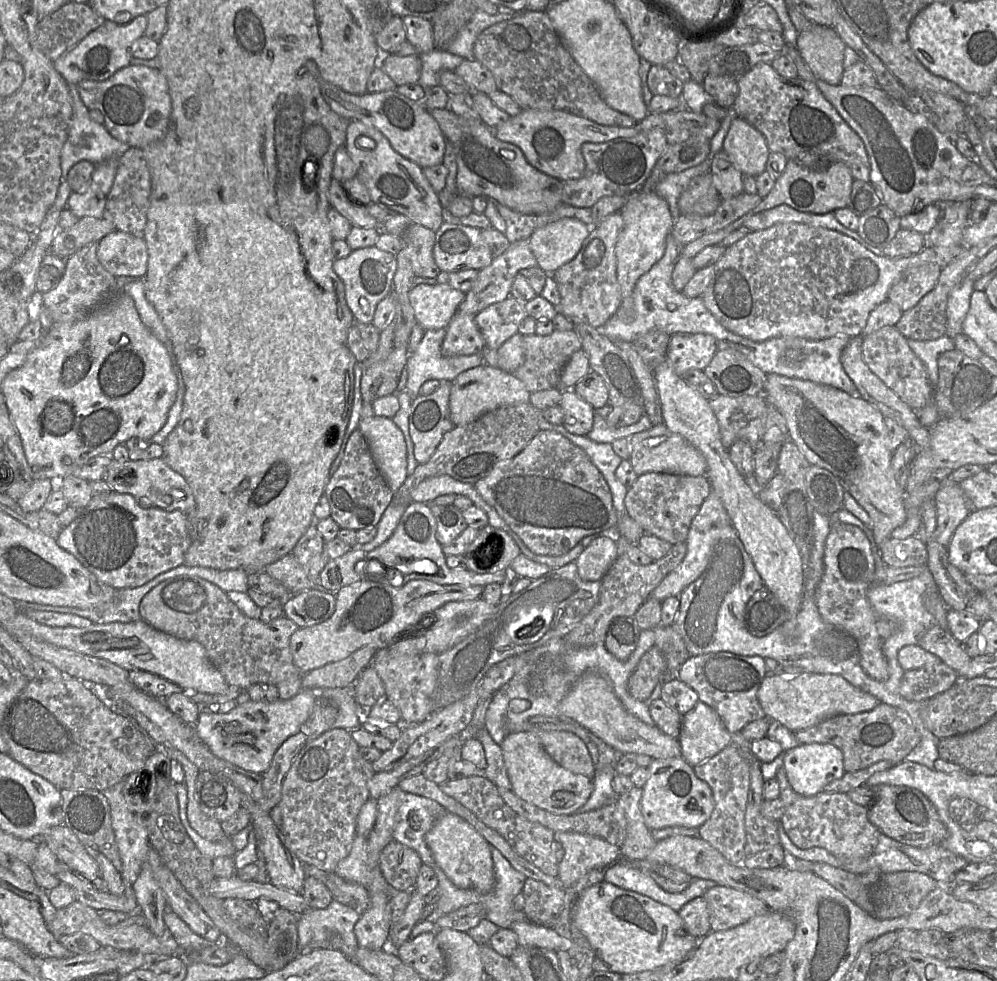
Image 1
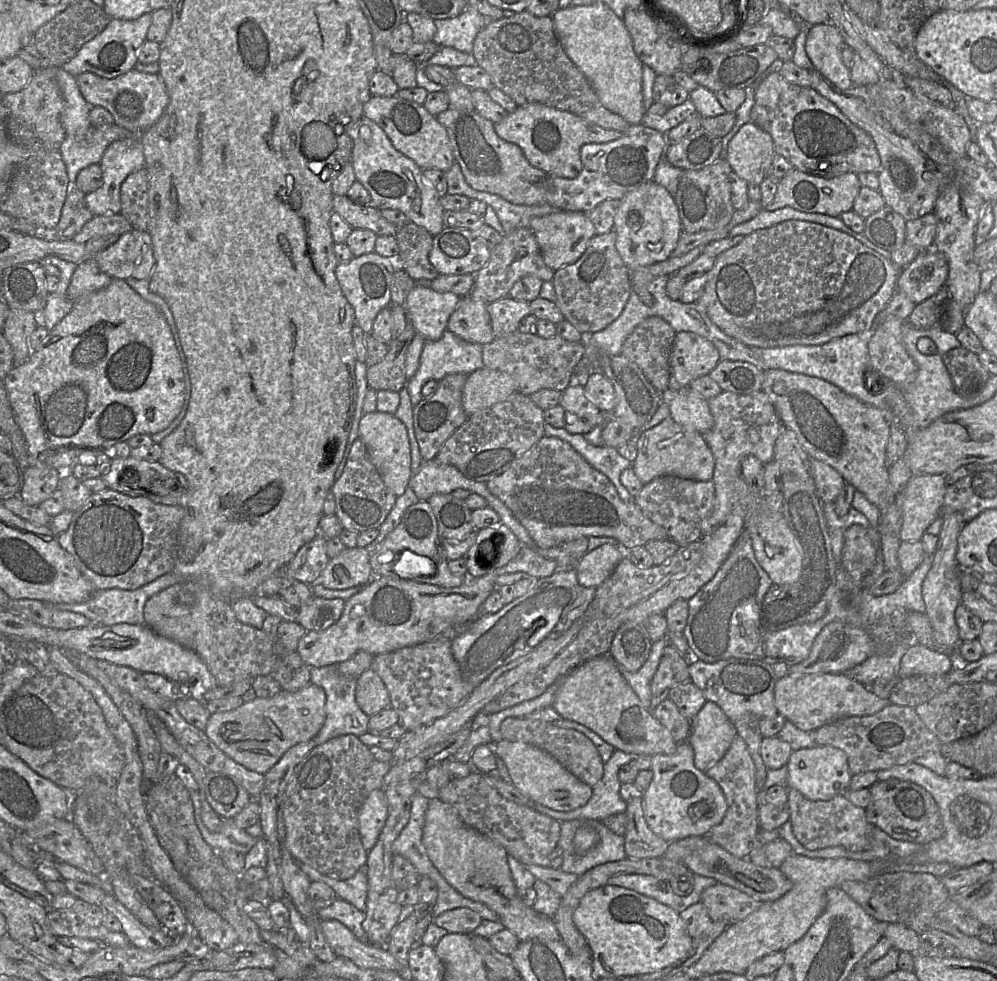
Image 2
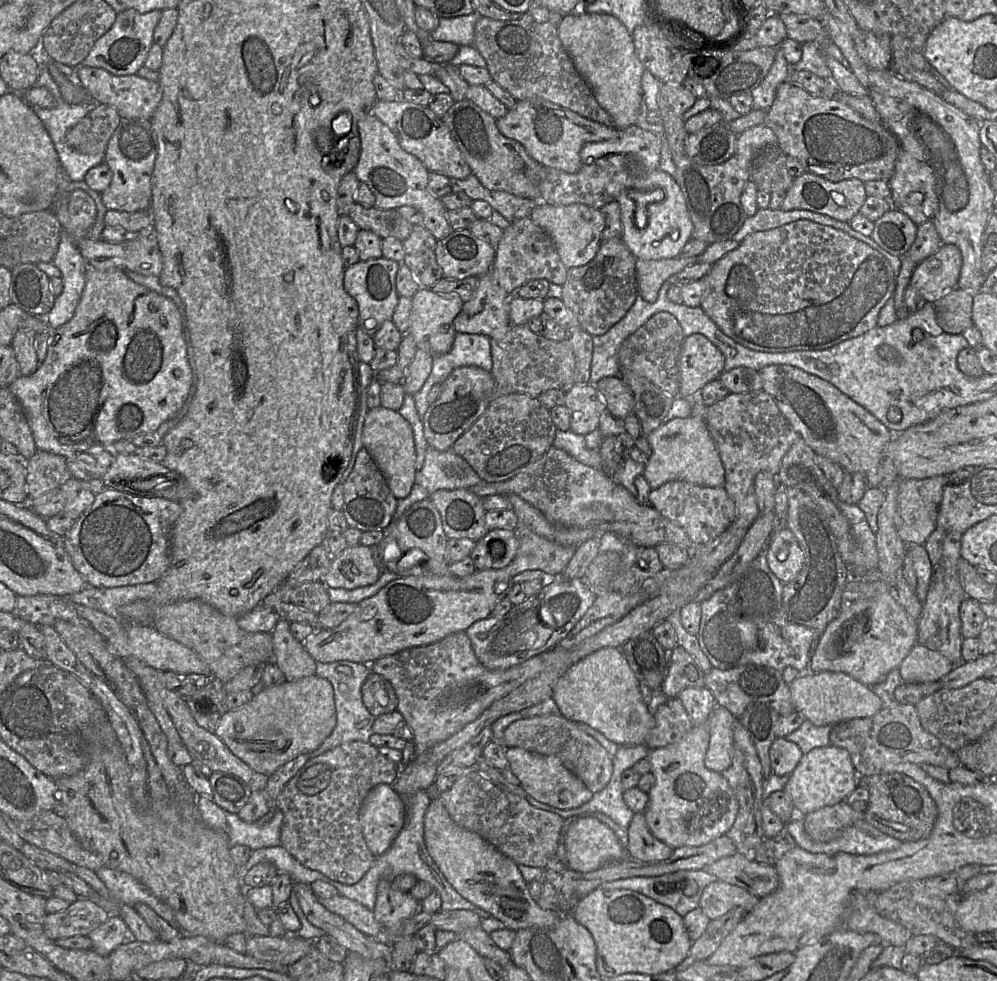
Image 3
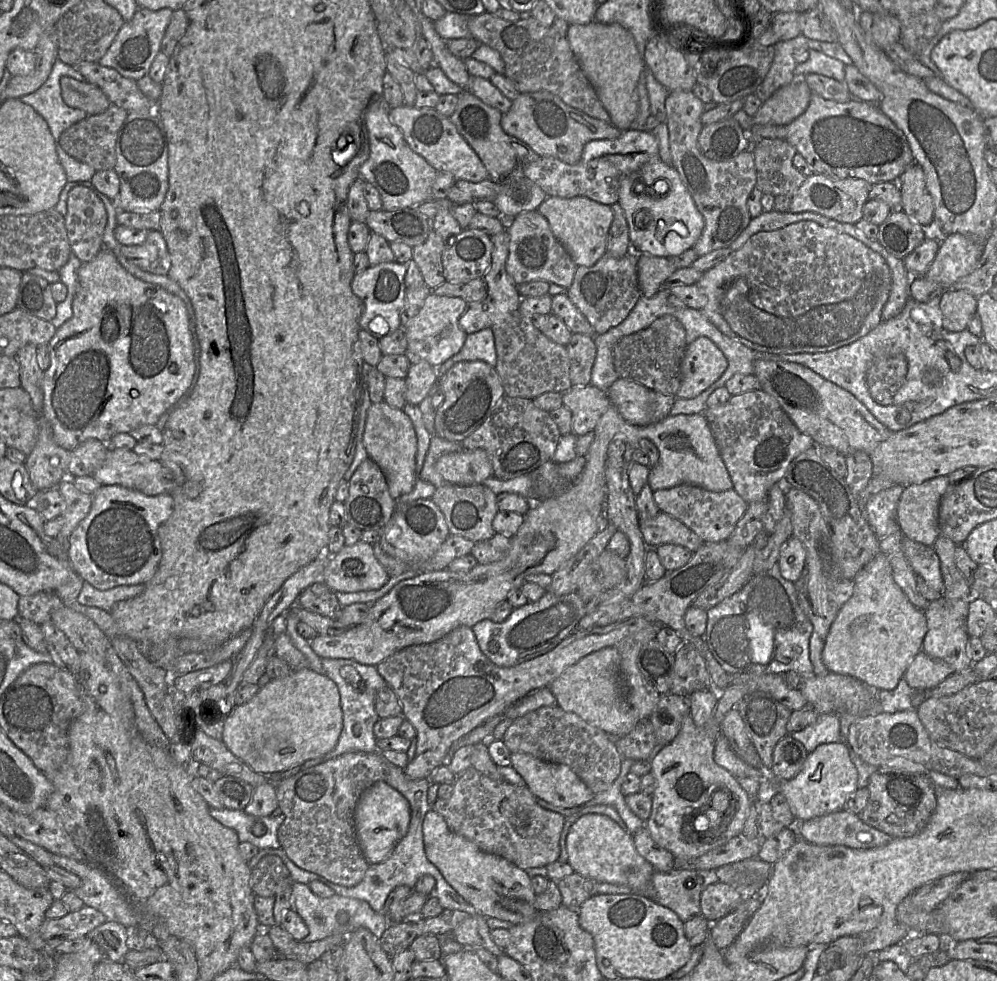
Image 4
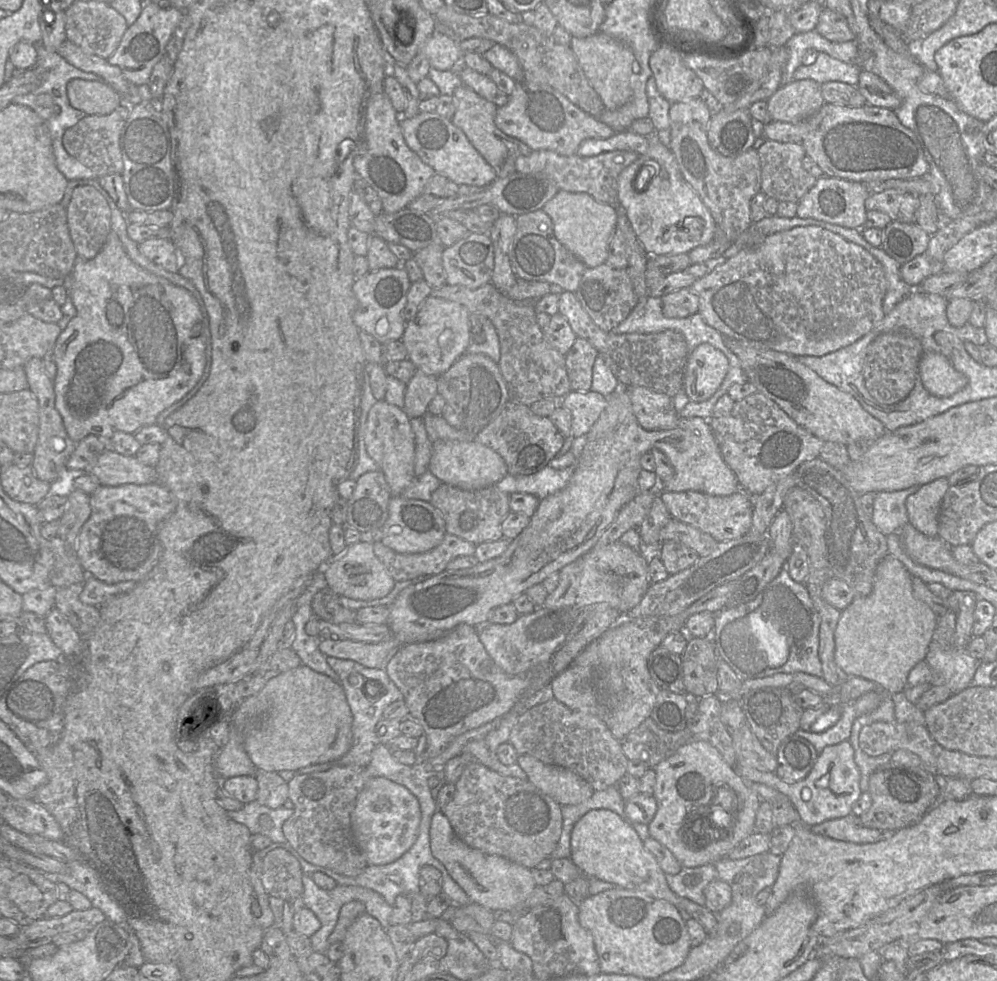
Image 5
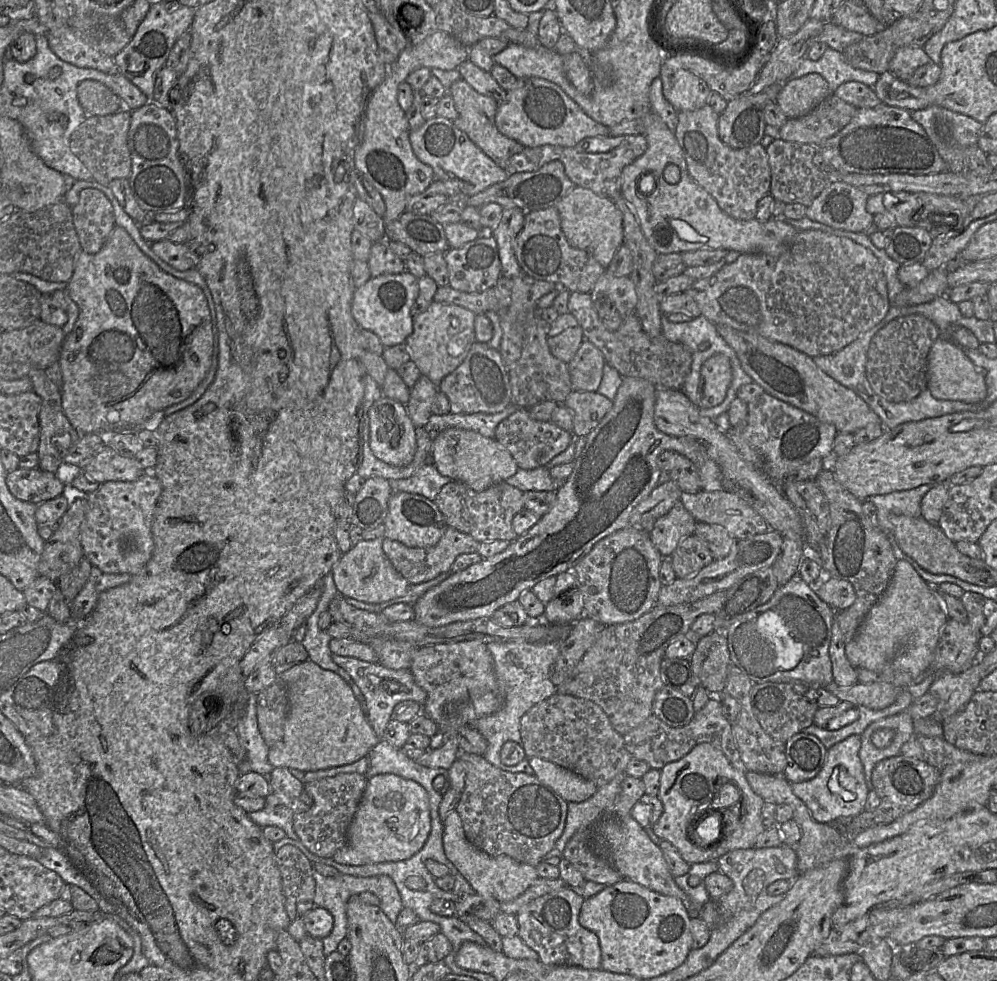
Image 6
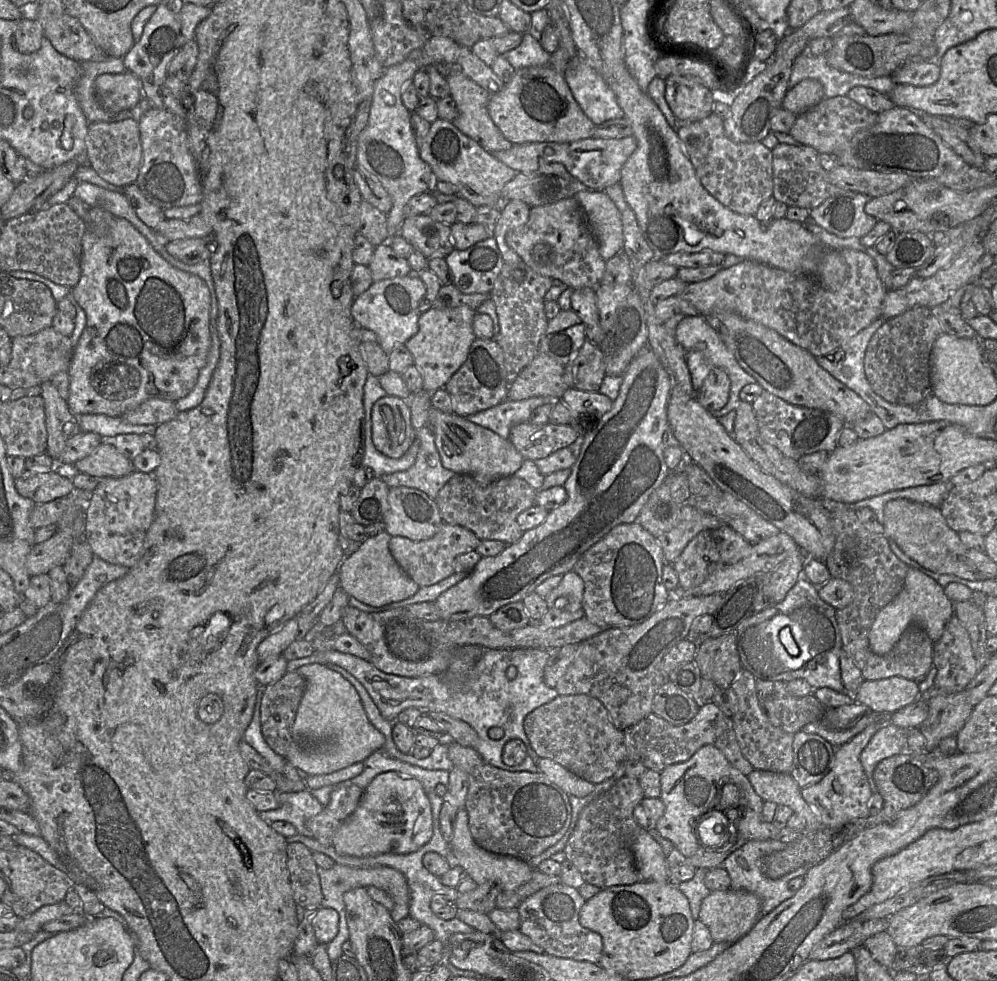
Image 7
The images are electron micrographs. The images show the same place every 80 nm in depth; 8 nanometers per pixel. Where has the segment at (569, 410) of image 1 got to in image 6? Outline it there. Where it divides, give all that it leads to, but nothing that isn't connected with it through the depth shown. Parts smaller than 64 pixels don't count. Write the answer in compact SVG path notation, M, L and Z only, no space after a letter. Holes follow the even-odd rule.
M573 390L564 402L573 415L575 436L587 436L610 411L613 401L598 391Z

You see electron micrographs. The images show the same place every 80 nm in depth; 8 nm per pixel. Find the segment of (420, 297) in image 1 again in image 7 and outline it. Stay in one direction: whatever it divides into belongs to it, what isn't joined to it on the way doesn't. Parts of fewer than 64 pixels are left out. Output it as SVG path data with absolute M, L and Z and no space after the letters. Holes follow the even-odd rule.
M432 307L418 318L418 331L404 344L413 357L413 365L423 379L423 389L432 394L445 384L461 367L475 341L473 318L476 311L467 307L436 309Z

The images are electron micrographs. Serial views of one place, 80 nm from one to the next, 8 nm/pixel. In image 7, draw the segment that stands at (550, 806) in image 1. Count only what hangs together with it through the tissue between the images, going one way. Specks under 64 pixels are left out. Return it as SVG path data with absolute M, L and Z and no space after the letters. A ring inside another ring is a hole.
M540 758L536 765L542 774L568 795L585 797L595 788L593 783L582 779L553 760Z

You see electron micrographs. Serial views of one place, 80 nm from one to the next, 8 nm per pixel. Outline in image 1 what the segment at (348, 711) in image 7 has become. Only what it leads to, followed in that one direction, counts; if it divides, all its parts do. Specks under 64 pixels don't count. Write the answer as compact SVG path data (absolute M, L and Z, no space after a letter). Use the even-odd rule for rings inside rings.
M302 689L288 700L278 699L271 703L250 700L228 713L200 714L193 726L198 737L216 757L244 770L262 774L270 767L273 756L281 744L300 731L317 699L316 691Z

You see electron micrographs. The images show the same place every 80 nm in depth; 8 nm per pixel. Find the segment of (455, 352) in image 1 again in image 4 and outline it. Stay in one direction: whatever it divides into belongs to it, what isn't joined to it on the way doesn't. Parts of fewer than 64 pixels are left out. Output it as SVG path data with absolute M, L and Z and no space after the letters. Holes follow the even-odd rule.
M504 229L491 236L493 243L492 262L489 270L483 276L487 286L487 297L481 302L468 304L467 309L459 319L460 328L467 334L492 328L496 323L501 323L515 311L518 311L522 296L518 292L518 286L506 271L506 261L509 254L509 236Z

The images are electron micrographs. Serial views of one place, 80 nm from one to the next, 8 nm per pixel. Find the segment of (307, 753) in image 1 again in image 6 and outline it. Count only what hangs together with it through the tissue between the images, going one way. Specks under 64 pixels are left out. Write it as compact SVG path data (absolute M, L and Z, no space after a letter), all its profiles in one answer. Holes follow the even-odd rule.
M341 773L304 783L304 792L311 797L312 805L308 811L294 815L293 828L297 839L305 848L318 857L333 858L346 843L349 825L366 785L366 776L359 773Z

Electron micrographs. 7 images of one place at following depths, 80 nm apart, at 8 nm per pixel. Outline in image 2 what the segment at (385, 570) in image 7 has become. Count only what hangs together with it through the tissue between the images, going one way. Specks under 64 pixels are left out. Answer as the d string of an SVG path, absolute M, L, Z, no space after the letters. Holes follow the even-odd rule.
M355 546L344 549L338 556L331 558L321 573L319 582L328 589L348 589L355 586L365 586L373 578L368 547Z

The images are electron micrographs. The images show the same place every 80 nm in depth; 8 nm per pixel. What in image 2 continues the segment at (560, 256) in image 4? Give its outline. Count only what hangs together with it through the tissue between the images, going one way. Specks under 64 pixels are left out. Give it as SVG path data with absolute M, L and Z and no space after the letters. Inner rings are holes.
M530 227L518 228L503 235L501 243L491 250L491 256L487 264L476 273L475 283L469 294L472 298L487 304L509 296L513 285L526 275L536 276L543 281L552 281L555 273L545 264Z

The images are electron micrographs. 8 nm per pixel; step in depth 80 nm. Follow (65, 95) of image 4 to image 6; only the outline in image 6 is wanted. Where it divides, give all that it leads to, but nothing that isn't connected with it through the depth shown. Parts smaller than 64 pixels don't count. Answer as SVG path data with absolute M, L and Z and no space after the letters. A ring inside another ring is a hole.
M86 79L77 86L79 104L88 116L103 116L118 112L124 105L121 98L103 83Z

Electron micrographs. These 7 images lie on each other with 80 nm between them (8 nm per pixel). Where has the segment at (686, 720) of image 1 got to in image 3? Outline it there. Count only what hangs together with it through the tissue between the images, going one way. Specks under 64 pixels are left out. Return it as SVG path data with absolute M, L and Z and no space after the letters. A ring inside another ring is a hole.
M715 706L706 723L710 741L704 759L705 766L722 772L732 762L732 739L736 718L724 707Z

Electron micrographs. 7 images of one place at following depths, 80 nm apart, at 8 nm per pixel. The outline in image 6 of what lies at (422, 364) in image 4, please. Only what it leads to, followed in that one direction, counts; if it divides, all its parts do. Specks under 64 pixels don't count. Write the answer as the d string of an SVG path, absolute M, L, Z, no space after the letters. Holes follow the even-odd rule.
M421 375L410 389L410 396L406 404L408 415L414 427L427 427L432 415L431 406L438 391L429 378Z

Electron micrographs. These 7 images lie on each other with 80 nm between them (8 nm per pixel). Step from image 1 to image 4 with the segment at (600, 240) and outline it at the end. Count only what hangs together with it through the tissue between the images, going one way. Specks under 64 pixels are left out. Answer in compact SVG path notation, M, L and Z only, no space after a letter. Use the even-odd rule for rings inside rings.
M630 250L622 258L606 253L593 266L579 266L566 294L580 312L587 318L597 335L606 333L619 325L642 296L638 283L638 253Z

